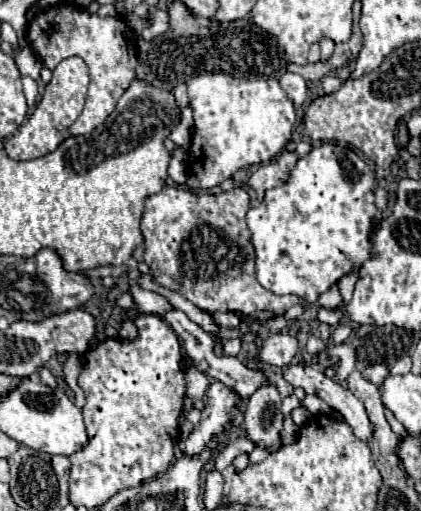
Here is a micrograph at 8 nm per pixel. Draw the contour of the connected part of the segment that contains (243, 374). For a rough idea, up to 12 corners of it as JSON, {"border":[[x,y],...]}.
{"border":[[172,310],[172,326],[186,354],[208,378],[250,398],[262,384],[260,370],[232,356],[214,354],[214,338],[184,312]]}

